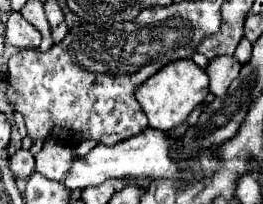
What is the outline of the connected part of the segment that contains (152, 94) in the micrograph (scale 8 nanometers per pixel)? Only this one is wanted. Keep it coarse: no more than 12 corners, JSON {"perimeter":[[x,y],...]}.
{"perimeter":[[193,60],[171,62],[135,88],[149,126],[185,124],[209,94]]}

